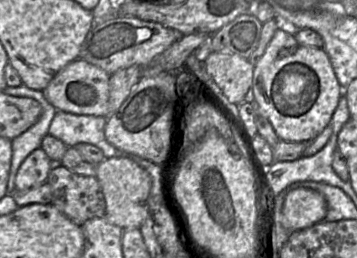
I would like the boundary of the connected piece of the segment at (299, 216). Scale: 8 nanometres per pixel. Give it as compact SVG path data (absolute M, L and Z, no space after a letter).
M310 188L290 191L282 208L282 226L293 233L324 220L327 203L324 196Z

